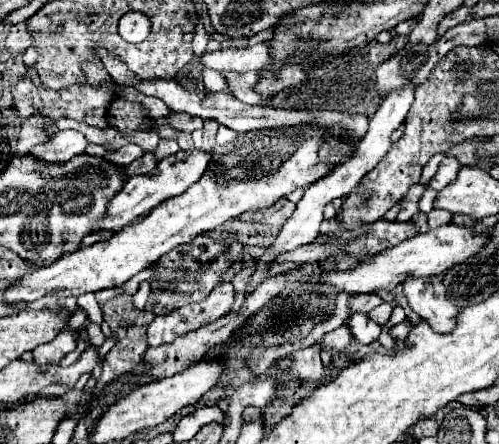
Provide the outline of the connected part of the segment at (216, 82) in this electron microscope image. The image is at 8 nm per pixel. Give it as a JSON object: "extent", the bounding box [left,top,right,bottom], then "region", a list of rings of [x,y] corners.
{"extent":[202,68,230,93],"region":[[[208,68],[204,69],[202,72],[202,80],[205,87],[210,92],[218,92],[220,90],[223,90],[227,93],[230,93],[226,80],[219,72],[215,70]]]}

